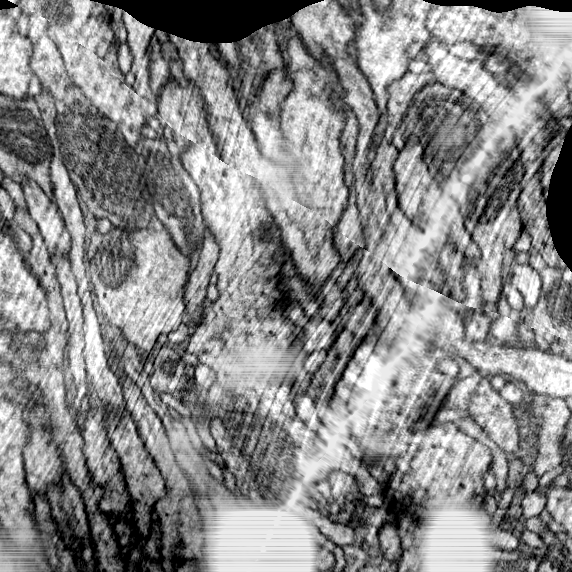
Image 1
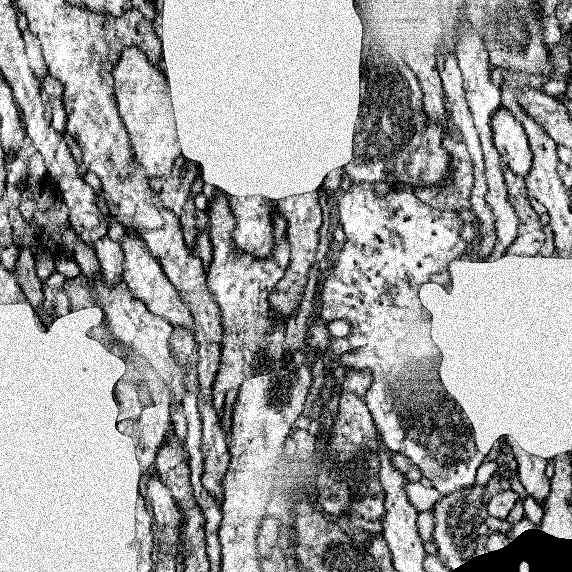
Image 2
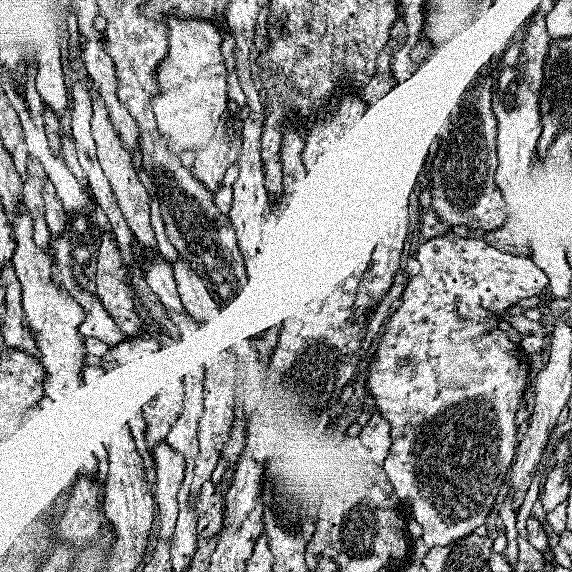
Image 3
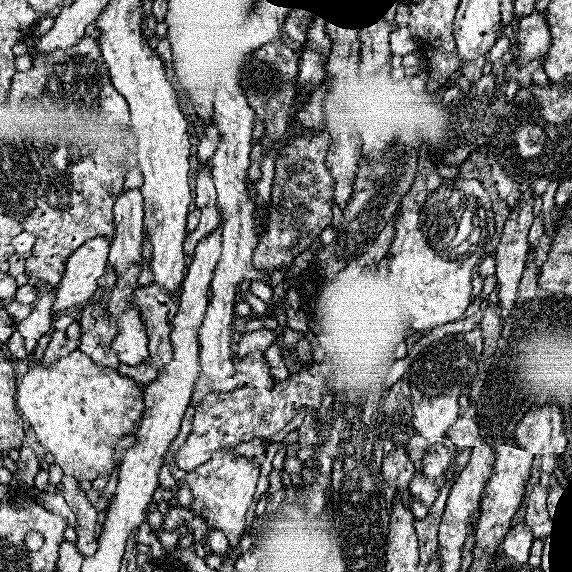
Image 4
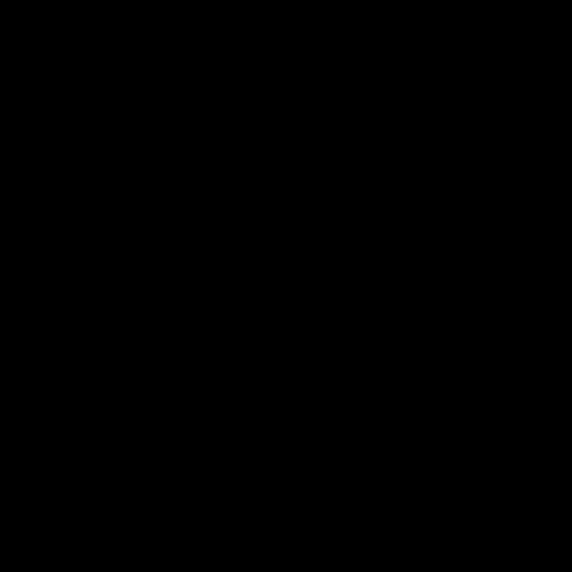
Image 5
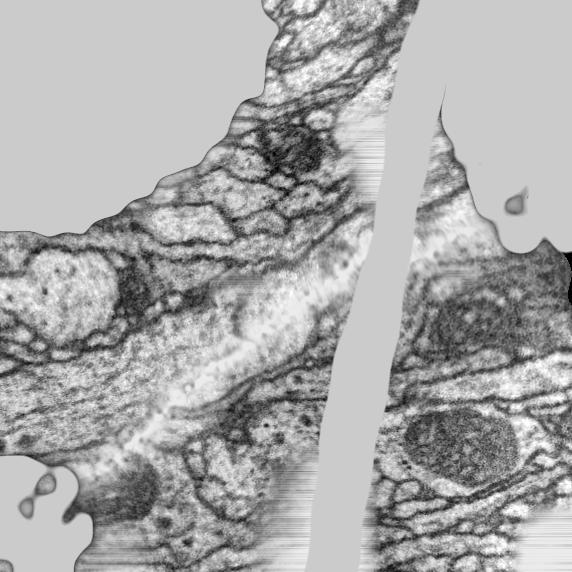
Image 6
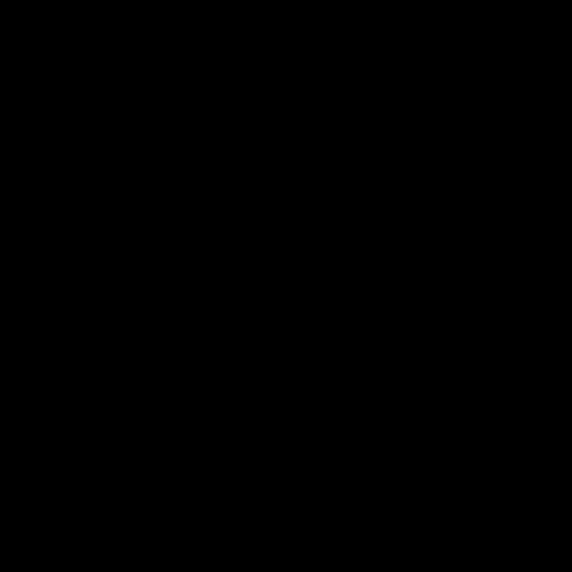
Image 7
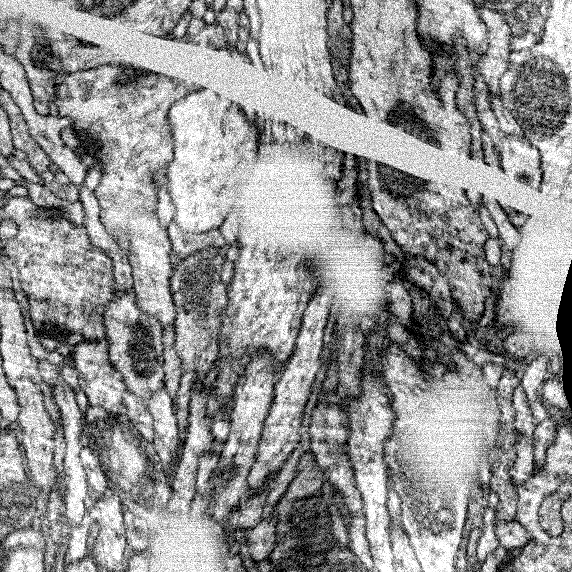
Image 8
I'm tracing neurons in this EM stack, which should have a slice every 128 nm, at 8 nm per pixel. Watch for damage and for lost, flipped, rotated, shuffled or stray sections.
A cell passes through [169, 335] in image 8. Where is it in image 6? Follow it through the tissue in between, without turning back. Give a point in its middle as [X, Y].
[267, 219]

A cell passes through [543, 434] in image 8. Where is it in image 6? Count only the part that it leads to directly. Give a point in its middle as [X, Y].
[471, 563]

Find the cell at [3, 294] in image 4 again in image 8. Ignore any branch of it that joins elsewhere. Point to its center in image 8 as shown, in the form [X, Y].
[520, 161]

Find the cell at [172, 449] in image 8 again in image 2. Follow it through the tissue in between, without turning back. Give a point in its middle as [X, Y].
[215, 447]

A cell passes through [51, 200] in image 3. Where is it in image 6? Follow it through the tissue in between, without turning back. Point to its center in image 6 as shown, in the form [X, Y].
[237, 127]

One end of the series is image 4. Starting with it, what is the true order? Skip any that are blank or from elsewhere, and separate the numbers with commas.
4, 1, 3, 2, 6, 8

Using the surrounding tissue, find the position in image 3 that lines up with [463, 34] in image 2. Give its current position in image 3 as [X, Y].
[562, 85]

